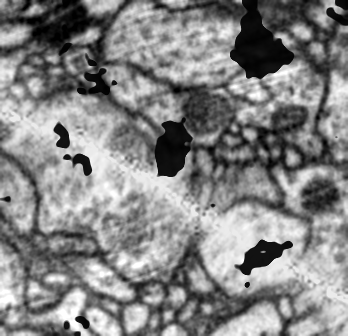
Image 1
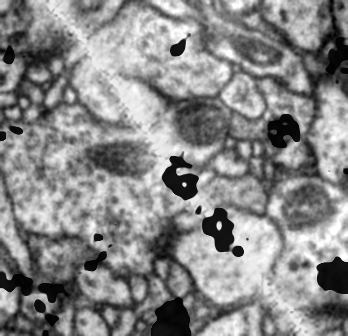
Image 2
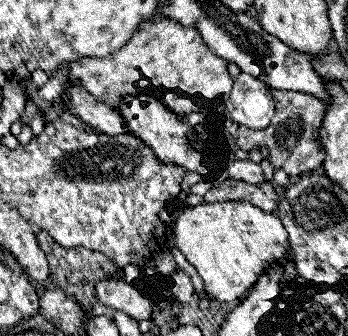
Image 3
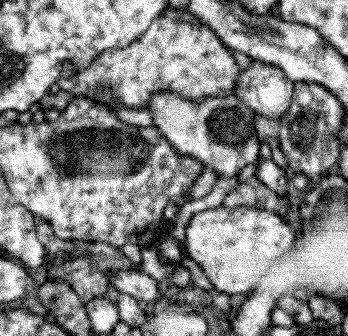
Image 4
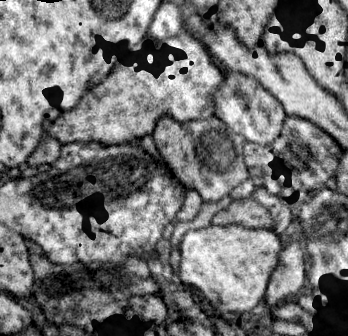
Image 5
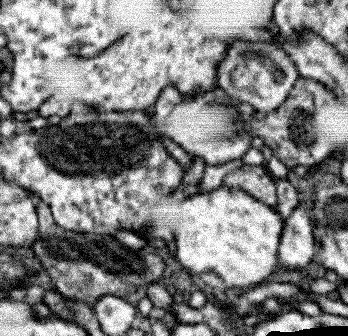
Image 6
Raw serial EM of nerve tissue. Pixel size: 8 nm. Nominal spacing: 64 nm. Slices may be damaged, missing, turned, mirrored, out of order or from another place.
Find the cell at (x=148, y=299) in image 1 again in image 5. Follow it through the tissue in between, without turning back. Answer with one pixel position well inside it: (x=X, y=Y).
(x=136, y=265)

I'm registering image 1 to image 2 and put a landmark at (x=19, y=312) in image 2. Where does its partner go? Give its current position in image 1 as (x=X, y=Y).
(x=27, y=308)

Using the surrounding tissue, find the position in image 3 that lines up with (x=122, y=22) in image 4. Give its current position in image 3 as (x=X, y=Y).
(x=98, y=31)

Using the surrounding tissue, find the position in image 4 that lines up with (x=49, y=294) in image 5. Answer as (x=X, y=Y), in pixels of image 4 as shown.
(x=51, y=263)

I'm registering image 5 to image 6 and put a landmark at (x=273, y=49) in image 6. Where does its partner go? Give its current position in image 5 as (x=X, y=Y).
(x=264, y=80)

